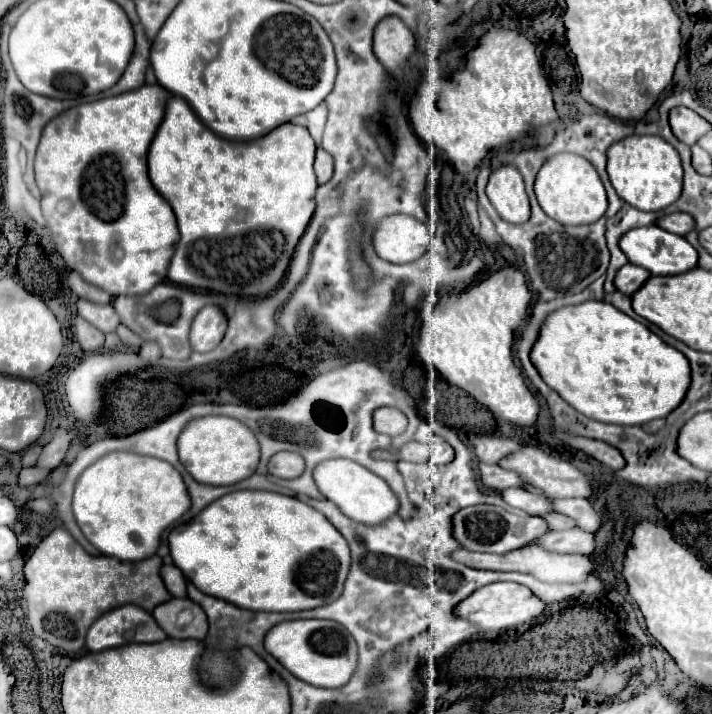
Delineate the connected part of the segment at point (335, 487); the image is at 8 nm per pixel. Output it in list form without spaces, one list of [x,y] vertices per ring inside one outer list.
[[[331,458],[331,460],[323,460],[315,466],[313,470],[313,478],[317,488],[321,490],[321,494],[335,502],[341,512],[347,512],[349,518],[363,522],[363,524],[379,524],[381,520],[387,520],[389,516],[393,516],[399,508],[397,496],[391,492],[391,488],[385,484],[385,480],[381,480],[377,474],[369,472],[365,466],[347,460],[347,458]]]

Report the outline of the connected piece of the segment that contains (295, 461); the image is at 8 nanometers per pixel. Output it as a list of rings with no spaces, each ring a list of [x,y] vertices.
[[[277,452],[271,456],[267,468],[277,478],[297,478],[305,470],[305,462],[297,452]]]

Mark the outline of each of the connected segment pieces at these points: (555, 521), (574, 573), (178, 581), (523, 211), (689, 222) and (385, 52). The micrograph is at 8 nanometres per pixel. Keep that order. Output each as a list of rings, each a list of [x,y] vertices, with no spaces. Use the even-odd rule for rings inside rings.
[[[549,512],[549,514],[543,514],[541,516],[551,530],[565,530],[565,528],[573,528],[575,522],[569,518],[569,516],[563,516],[563,514],[557,514],[557,512]]]
[[[531,546],[531,548],[519,548],[515,552],[507,552],[507,554],[483,554],[483,552],[471,552],[471,550],[455,550],[451,554],[453,560],[469,566],[469,568],[483,568],[483,570],[517,570],[517,572],[529,572],[533,576],[537,576],[539,580],[545,582],[581,582],[585,580],[591,572],[599,570],[599,564],[593,562],[589,556],[581,556],[581,554],[555,554],[555,552],[547,552],[539,546]]]
[[[163,564],[161,566],[161,578],[163,578],[167,590],[171,592],[171,596],[177,596],[177,598],[185,598],[187,596],[185,578],[183,578],[179,568],[175,568],[171,564]]]
[[[501,164],[495,168],[489,176],[487,196],[503,220],[509,220],[511,224],[529,220],[529,198],[517,166]]]
[[[673,212],[673,214],[665,214],[661,216],[657,222],[657,226],[661,226],[663,230],[671,232],[671,234],[679,234],[685,236],[687,232],[693,230],[693,218],[685,212]]]
[[[385,16],[375,26],[373,52],[391,74],[401,72],[401,62],[407,58],[413,46],[415,46],[415,38],[401,18]]]

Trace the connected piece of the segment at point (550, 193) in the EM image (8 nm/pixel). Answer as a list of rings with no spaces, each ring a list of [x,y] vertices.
[[[555,154],[545,160],[535,178],[535,196],[545,214],[561,224],[593,224],[607,210],[607,194],[589,160],[577,154]]]

